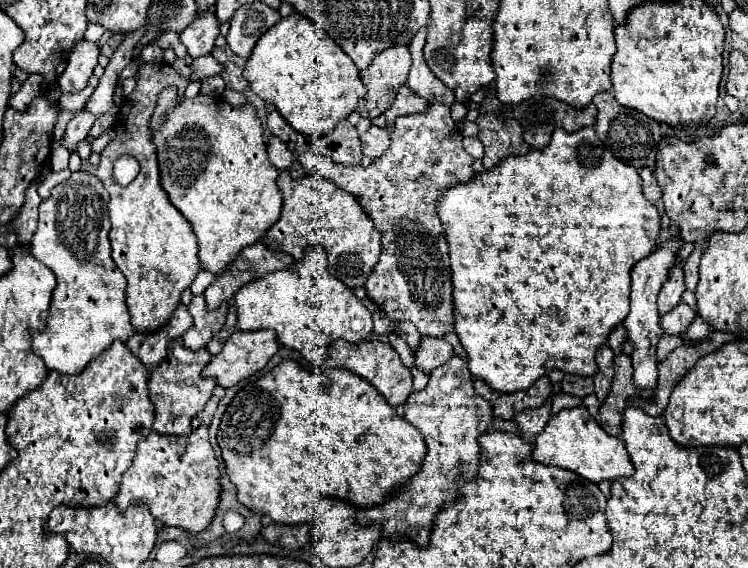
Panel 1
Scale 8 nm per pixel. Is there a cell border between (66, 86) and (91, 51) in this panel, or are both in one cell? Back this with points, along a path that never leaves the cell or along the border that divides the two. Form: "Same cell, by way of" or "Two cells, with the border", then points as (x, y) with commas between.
Same cell, by way of (65, 82), (72, 68)

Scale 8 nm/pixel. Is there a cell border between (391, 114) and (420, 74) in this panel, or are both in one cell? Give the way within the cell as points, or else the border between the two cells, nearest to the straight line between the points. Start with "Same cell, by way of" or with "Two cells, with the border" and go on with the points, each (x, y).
Two cells, with the border (406, 84), (406, 86), (409, 89), (411, 89), (411, 91), (415, 93), (415, 95), (422, 97), (425, 101), (427, 101), (428, 104)

